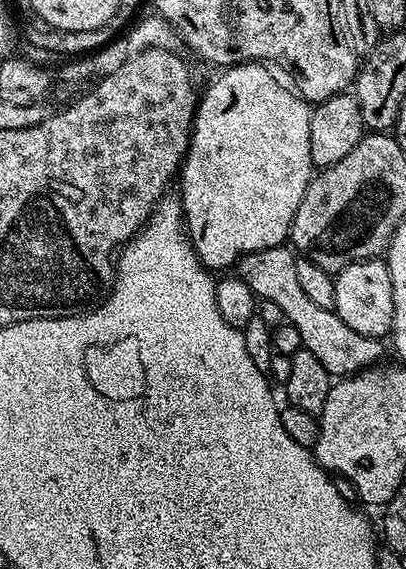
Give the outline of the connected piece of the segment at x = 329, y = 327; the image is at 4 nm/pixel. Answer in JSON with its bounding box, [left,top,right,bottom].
[238,244,385,377]

